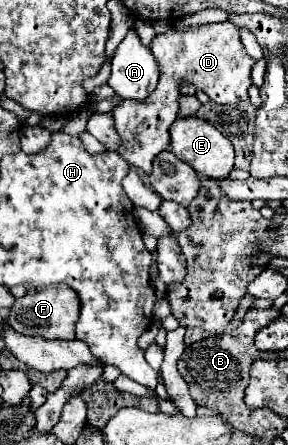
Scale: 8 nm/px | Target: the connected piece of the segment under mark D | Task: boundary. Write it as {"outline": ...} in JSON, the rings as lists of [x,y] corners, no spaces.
{"outline":[[[227,21],[199,27],[173,27],[167,33],[155,35],[151,41],[151,51],[161,73],[153,95],[149,95],[145,103],[123,99],[111,109],[115,129],[123,141],[119,155],[145,173],[151,173],[153,157],[169,147],[169,127],[178,118],[179,87],[183,83],[191,83],[219,105],[245,101],[249,99],[247,89],[251,87],[251,67],[255,63],[255,59],[243,49],[237,27]]]}

